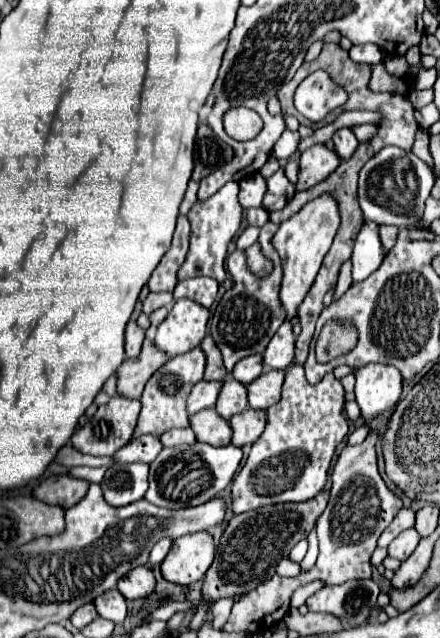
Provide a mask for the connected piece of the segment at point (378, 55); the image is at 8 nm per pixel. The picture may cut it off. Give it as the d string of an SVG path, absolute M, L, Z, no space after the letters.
M365 43L365 45L353 45L349 49L349 55L353 61L357 63L369 63L369 65L377 65L379 61L385 59L385 49L381 49L375 43Z

